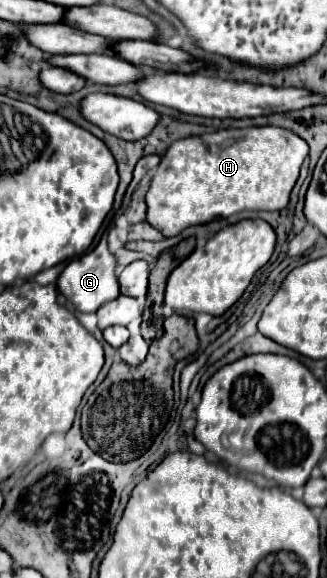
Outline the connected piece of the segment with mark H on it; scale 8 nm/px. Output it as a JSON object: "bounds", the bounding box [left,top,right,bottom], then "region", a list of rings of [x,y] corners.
{"bounds":[147,126,309,238],"region":[[[275,126],[217,130],[177,140],[161,158],[147,192],[147,222],[171,238],[187,226],[243,210],[283,210],[307,154],[309,144],[301,136]]]}

